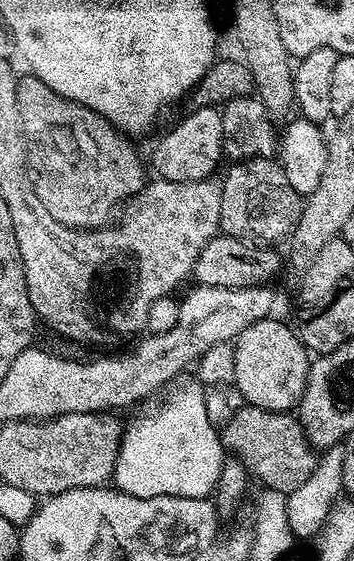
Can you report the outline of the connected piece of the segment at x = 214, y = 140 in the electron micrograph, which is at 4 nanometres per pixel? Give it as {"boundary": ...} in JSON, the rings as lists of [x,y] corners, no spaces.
{"boundary":[[[198,106],[182,123],[177,123],[157,143],[153,151],[153,167],[162,180],[167,182],[199,182],[210,178],[221,159],[221,150],[227,143],[223,117],[215,107]]]}

